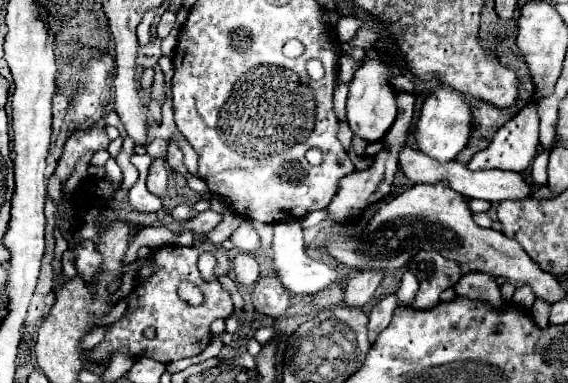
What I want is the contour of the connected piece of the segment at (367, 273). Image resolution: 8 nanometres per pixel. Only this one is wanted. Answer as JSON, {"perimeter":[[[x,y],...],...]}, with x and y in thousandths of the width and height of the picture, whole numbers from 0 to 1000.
{"perimeter":[[[634,705],[620,715],[609,747],[609,783],[606,783],[609,799],[637,804],[641,794],[648,794],[655,783],[658,757],[669,747],[673,726],[676,710],[662,710],[662,705]]]}

